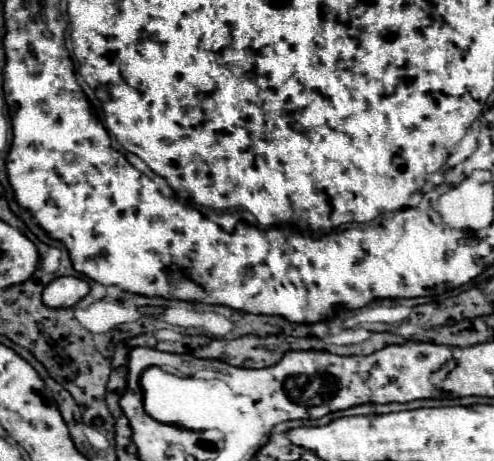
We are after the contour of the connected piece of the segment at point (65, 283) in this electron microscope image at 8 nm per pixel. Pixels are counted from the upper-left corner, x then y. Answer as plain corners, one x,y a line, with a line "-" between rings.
61,276
61,278
55,278
43,290
43,304
49,308
71,308
83,296
87,296
87,292
89,292
89,284
85,280

